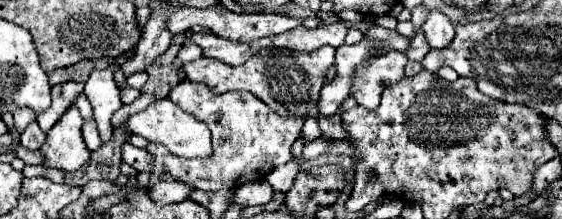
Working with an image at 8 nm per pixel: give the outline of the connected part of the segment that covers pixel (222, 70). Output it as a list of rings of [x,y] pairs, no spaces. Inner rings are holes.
[[[320,46],[312,54],[292,54],[284,50],[260,50],[242,66],[228,66],[214,58],[198,58],[184,66],[186,78],[192,82],[204,82],[214,92],[230,92],[230,90],[246,90],[268,104],[276,114],[282,116],[308,116],[308,112],[316,106],[320,88],[324,84],[328,68],[334,64],[334,46]]]

